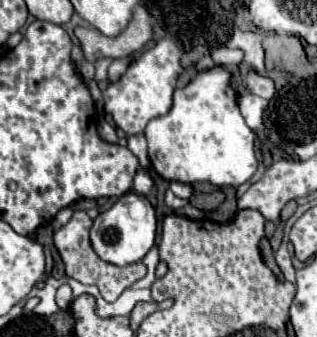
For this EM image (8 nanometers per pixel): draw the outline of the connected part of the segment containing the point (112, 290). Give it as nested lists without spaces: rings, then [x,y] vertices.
[[[76,210],[72,220],[66,226],[62,226],[60,230],[56,230],[54,244],[56,244],[56,248],[58,248],[58,252],[60,252],[62,260],[64,260],[66,276],[70,276],[70,278],[74,278],[74,280],[78,280],[82,284],[96,284],[100,288],[100,292],[102,292],[102,298],[112,302],[124,290],[124,268],[108,264],[108,262],[104,262],[104,260],[100,260],[96,256],[96,252],[90,246],[90,226],[92,226],[90,216],[86,212],[82,212],[82,210]]]

